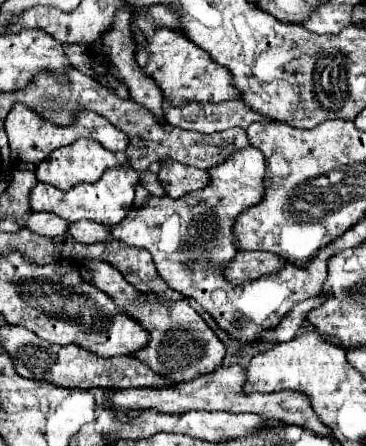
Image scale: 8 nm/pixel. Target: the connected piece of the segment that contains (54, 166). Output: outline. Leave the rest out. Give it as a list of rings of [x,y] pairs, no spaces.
[[[82,138],[82,140],[76,140],[72,146],[64,146],[60,150],[54,150],[44,162],[40,162],[40,166],[36,168],[36,180],[52,184],[54,188],[66,192],[82,182],[98,182],[100,176],[104,174],[104,170],[126,164],[126,162],[128,162],[128,158],[124,152],[110,152],[100,142]]]

